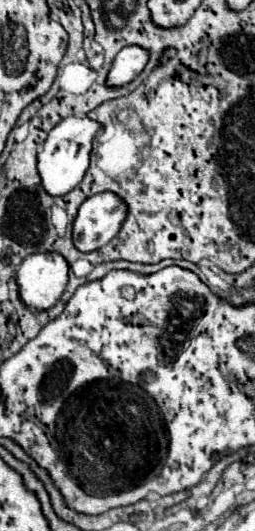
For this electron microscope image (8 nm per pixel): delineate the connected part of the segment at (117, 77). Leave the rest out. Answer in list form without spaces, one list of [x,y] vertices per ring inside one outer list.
[[[125,46],[113,66],[111,66],[111,72],[107,76],[107,84],[109,86],[127,86],[143,68],[145,64],[149,62],[149,52],[141,46]]]

